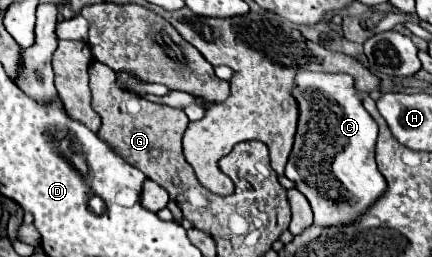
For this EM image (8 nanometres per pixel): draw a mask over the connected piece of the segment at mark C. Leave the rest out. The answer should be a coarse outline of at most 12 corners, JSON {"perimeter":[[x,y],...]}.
{"perimeter":[[299,72],[285,176],[315,226],[387,190],[377,124],[347,74]]}

